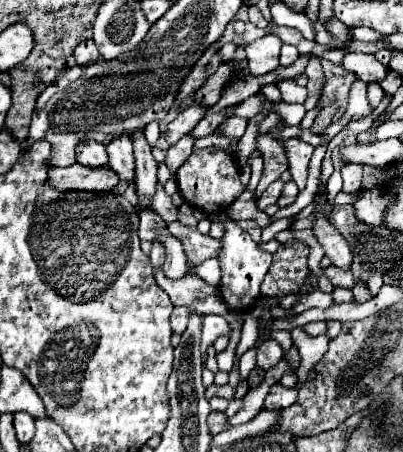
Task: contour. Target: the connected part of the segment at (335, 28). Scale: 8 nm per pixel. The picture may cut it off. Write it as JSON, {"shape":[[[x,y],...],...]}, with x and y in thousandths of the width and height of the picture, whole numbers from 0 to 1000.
{"shape":[[[821,42],[816,51],[811,51],[811,69],[841,91],[841,95],[866,95],[866,86],[861,86],[861,64],[851,60],[851,51],[841,46],[841,42]]]}

